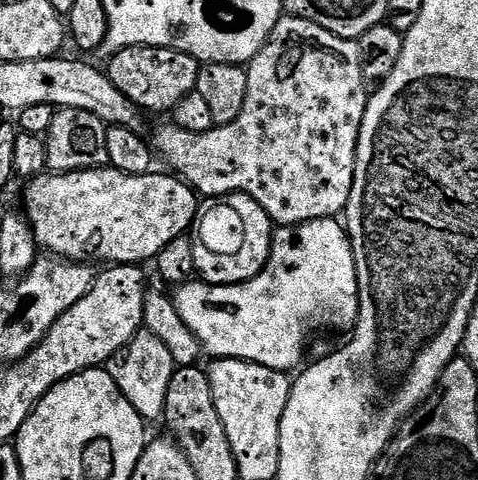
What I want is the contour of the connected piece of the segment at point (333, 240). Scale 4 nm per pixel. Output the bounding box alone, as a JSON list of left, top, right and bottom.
[183,218,363,372]

